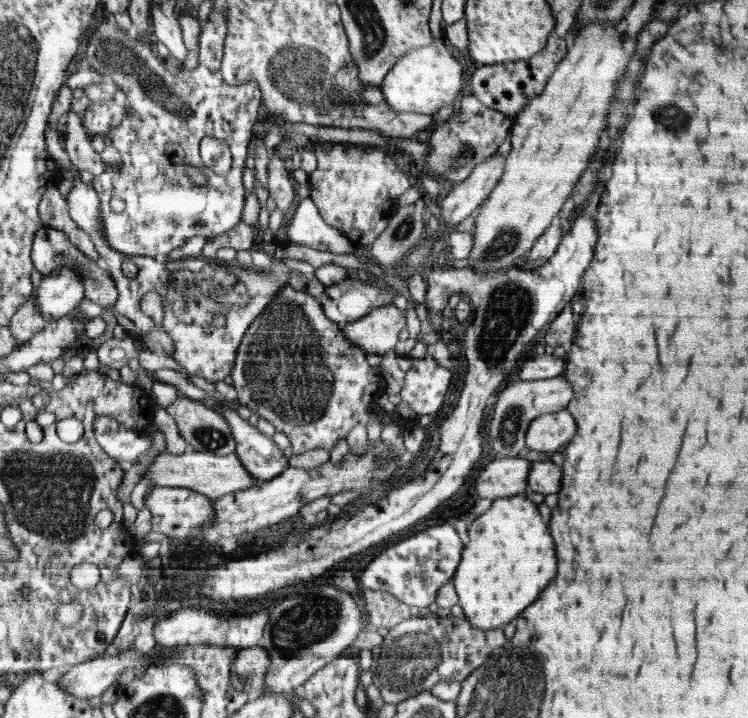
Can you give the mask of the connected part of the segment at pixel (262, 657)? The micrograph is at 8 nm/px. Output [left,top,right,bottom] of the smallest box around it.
[230,645,270,701]

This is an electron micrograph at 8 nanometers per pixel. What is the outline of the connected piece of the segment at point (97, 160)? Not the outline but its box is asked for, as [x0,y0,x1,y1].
[62,111,106,175]

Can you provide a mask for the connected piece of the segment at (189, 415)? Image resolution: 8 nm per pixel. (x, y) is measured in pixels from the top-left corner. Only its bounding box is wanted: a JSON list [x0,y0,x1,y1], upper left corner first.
[166,394,236,456]

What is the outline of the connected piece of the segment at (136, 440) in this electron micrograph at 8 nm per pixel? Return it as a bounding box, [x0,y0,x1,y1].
[93,417,151,467]

